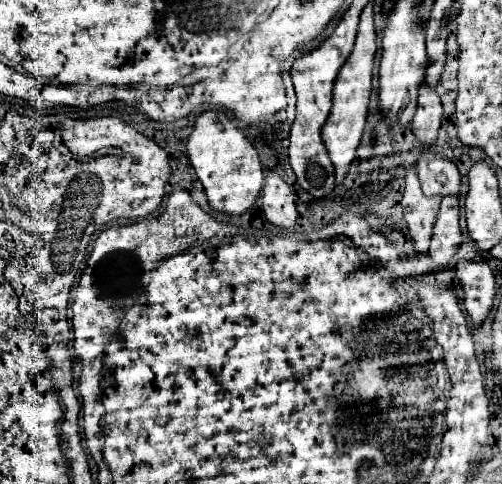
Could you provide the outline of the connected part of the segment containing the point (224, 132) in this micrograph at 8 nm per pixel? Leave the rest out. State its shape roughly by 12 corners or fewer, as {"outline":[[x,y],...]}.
{"outline":[[225,111],[197,115],[187,155],[213,209],[255,205],[263,165]]}

